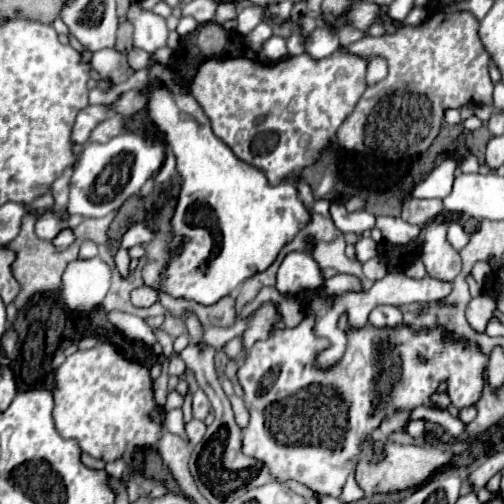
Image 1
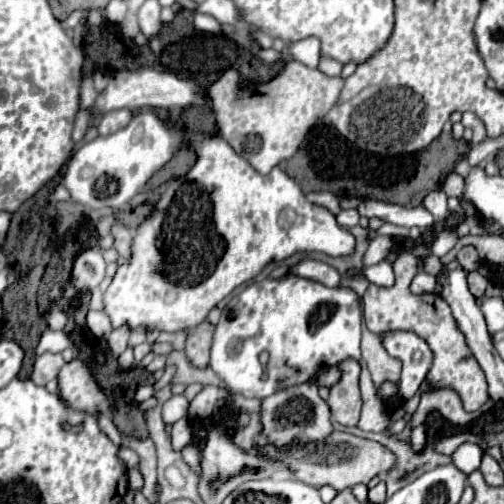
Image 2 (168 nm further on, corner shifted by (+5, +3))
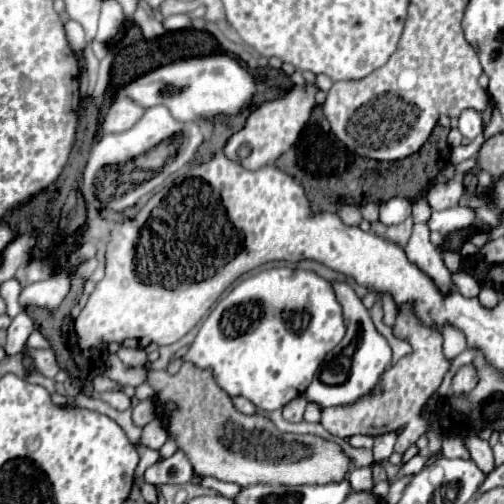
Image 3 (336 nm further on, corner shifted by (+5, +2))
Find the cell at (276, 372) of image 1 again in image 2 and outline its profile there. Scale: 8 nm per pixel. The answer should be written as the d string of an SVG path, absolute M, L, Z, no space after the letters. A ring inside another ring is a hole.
M303 383L303 385L289 385L287 389L279 389L271 397L261 401L261 433L267 437L269 445L285 447L291 451L295 445L307 445L313 441L323 441L333 433L331 423L331 407L327 401L321 399L317 383Z

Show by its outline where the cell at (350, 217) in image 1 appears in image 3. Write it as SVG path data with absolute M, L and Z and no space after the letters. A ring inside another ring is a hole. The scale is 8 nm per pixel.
M463 204L433 212L429 218L429 228L437 230L443 236L449 236L455 230L473 230L477 228L477 224L479 224L479 218L475 210Z

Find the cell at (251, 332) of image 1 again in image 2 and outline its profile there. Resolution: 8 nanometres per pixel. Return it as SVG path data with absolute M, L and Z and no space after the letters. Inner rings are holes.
M287 275L287 277L281 277L281 279L263 279L259 283L251 283L249 287L245 287L241 293L237 293L221 311L221 319L217 323L217 329L215 329L215 337L213 337L213 347L211 347L211 367L213 371L219 375L221 381L227 383L227 387L233 391L233 393L241 393L245 397L257 397L257 399L263 399L271 393L275 393L275 389L281 389L281 387L287 387L287 385L295 385L295 383L303 383L303 381L309 381L309 379L315 379L315 375L321 371L321 369L327 369L327 365L337 365L339 361L343 359L357 359L361 361L361 353L359 353L359 343L361 343L361 299L359 295L349 289L349 287L325 287L323 283L317 283L317 281L309 281L309 279L301 279L301 277L295 277L295 275ZM267 351L269 353L269 379L263 381L263 367L259 363L259 353Z

